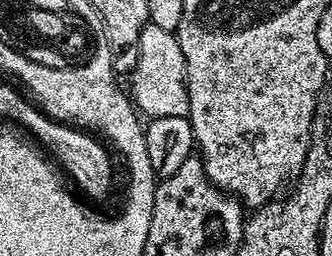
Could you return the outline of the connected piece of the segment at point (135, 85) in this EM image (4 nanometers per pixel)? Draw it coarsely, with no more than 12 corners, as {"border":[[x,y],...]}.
{"border":[[175,33],[138,39],[130,100],[145,118],[187,117],[186,59]]}

